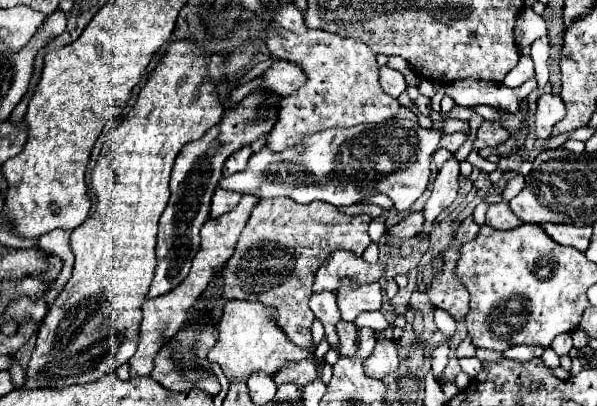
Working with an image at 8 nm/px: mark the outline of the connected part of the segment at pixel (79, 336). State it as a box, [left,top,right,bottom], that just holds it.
[20,39,256,389]

